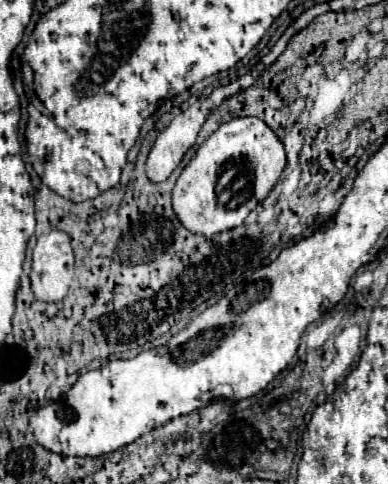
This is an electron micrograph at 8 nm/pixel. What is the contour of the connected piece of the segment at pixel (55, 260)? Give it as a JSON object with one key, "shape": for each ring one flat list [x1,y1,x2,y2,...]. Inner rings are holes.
{"shape":[[61,230,41,234,33,248,31,292,41,302,61,302,71,286,75,258,69,236]]}

